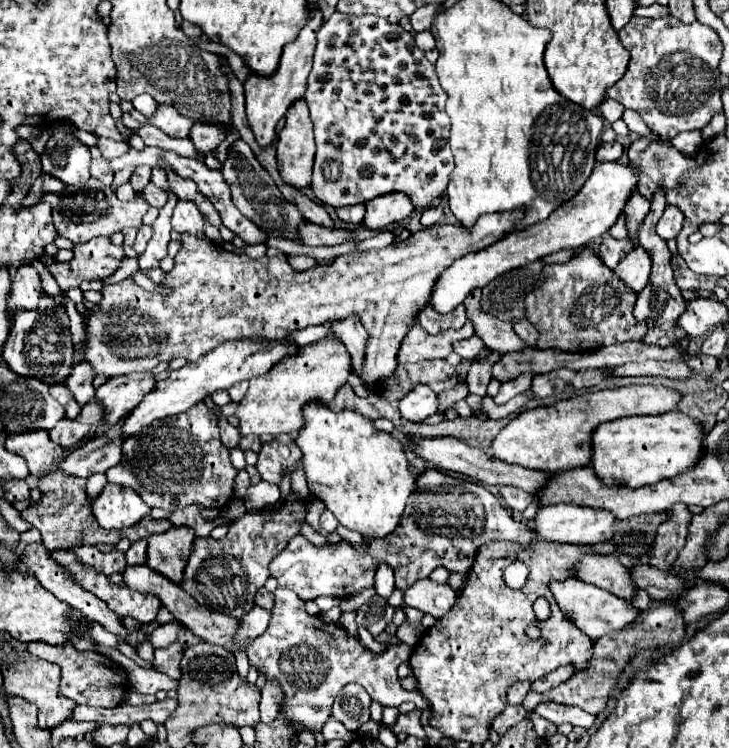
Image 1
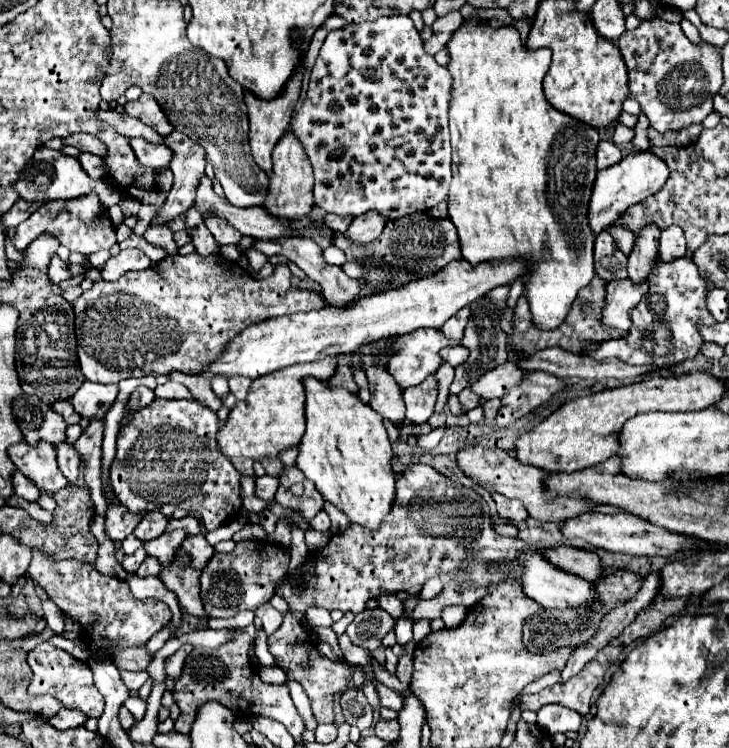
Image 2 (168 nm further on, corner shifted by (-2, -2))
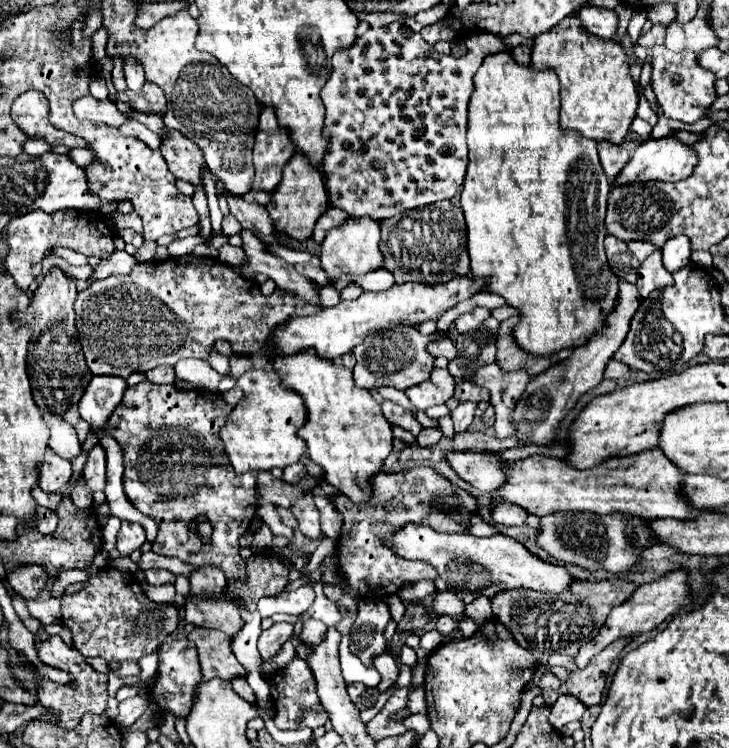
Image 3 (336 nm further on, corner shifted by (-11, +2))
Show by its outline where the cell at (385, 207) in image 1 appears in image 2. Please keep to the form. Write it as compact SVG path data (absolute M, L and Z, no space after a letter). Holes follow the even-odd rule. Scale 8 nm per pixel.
M377 211L363 213L363 215L353 219L353 223L345 231L345 235L355 243L369 243L369 241L373 241L373 239L377 239L381 235L387 221L389 219L385 215L381 215L381 213L377 213Z

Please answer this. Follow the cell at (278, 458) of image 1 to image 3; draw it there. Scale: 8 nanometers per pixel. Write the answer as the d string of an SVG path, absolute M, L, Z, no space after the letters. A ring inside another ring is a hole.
M306 491L304 497L300 497L298 501L294 501L292 513L294 513L296 521L298 521L298 529L300 529L306 537L318 539L318 537L322 535L322 531L320 531L320 521L318 521L320 513L318 513L314 501L312 501L312 493Z

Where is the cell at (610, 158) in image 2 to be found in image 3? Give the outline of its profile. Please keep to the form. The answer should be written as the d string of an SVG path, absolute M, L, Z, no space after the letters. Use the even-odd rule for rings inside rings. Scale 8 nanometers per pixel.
M600 141L598 143L598 155L600 155L600 163L602 169L606 173L606 177L610 181L614 181L614 177L626 167L630 155L624 147L620 145L608 145L608 141Z

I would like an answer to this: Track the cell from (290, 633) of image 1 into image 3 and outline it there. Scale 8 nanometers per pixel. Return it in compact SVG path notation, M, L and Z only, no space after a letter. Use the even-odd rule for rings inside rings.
M416 689L410 699L408 699L408 707L412 709L412 713L422 713L426 711L426 699L424 699L424 689Z

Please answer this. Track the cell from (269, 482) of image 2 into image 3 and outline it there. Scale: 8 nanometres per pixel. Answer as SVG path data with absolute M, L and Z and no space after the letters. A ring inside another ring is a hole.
M298 461L298 463L288 465L288 469L284 469L284 477L282 477L282 481L286 481L286 483L298 483L302 477L306 477L306 473L308 473L306 465Z

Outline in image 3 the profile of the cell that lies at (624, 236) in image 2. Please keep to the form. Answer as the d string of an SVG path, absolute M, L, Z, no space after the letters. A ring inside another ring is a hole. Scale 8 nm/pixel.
M630 241L628 243L628 247L630 247L630 251L640 259L640 261L644 261L650 253L654 253L658 247L656 245L652 245L652 243L646 243L646 241Z

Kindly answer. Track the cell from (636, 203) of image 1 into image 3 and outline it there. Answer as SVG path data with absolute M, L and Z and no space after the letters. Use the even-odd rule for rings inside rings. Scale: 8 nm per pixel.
M652 253L646 261L642 261L642 265L638 267L638 293L640 297L648 297L654 289L662 289L662 287L670 287L674 283L672 275L664 269L662 265L662 255Z

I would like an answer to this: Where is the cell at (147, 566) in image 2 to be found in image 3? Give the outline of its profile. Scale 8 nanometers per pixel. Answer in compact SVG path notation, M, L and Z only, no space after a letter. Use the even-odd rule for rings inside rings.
M148 569L148 571L144 571L144 575L146 575L146 581L152 583L152 585L166 585L166 583L176 581L176 577L172 573L158 571L158 569Z

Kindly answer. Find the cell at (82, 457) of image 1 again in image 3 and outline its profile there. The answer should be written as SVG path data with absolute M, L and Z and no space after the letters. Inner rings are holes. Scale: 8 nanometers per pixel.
M156 367L156 369L148 371L146 377L150 381L156 381L156 383L174 383L174 379L176 379L172 367Z

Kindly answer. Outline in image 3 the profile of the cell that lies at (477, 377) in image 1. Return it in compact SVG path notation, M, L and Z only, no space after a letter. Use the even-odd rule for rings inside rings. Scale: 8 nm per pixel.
M466 401L466 403L460 403L460 405L450 413L452 423L454 423L454 431L456 431L456 433L464 433L464 431L470 427L470 423L472 423L472 419L474 419L476 407L478 407L476 403Z

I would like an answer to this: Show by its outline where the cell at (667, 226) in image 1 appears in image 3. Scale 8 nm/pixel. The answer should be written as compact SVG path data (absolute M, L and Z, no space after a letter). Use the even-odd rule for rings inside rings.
M676 235L666 241L662 247L662 263L664 267L674 273L690 263L690 241L684 235Z

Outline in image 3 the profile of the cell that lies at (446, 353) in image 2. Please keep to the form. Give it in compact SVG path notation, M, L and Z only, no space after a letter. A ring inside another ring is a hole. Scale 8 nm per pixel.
M446 335L446 337L442 337L442 339L438 339L438 341L432 341L432 343L428 343L428 353L432 355L432 357L438 357L438 355L442 355L442 357L446 357L448 361L450 359L454 359L456 357L456 347L454 347L454 343L452 343L452 339Z

